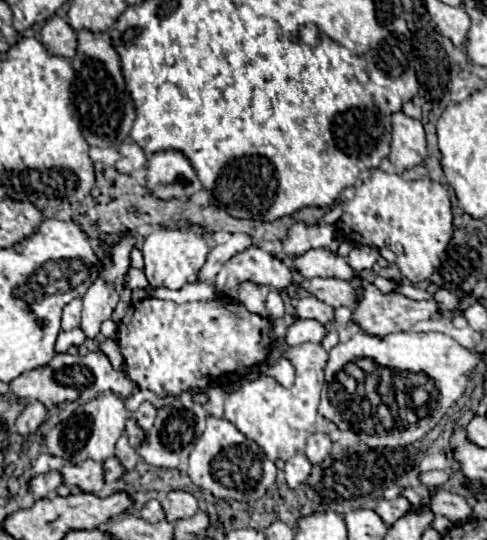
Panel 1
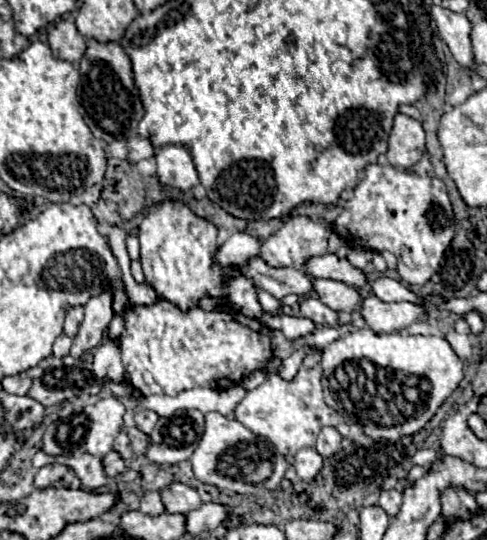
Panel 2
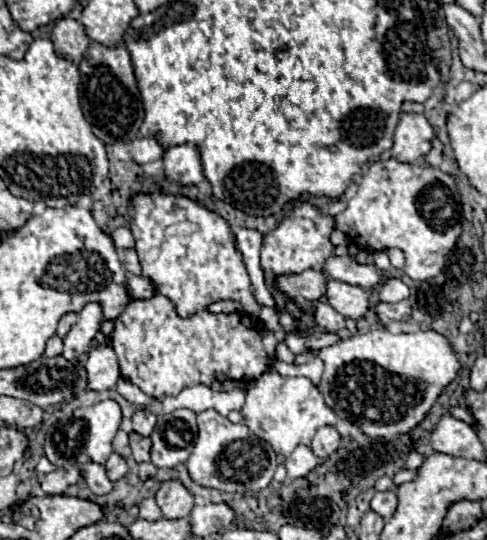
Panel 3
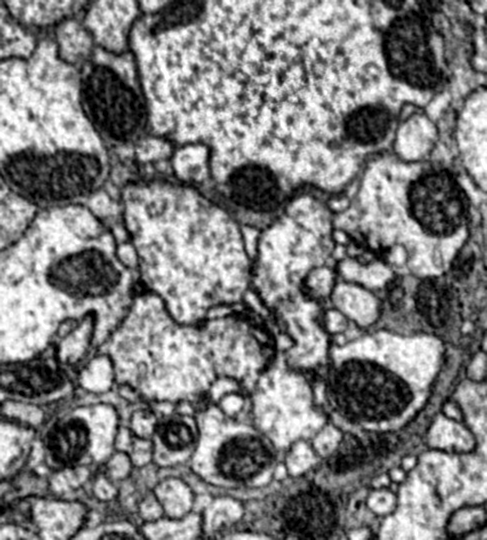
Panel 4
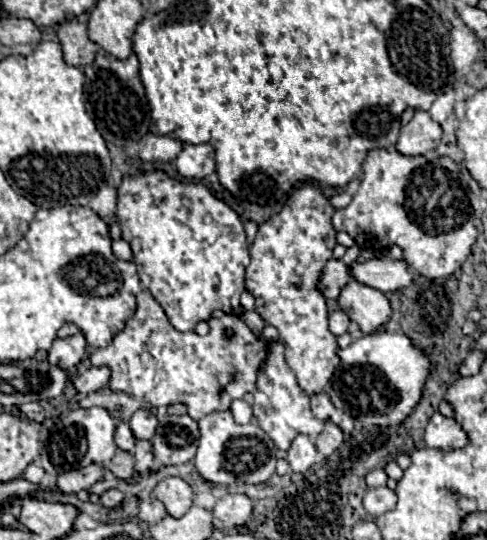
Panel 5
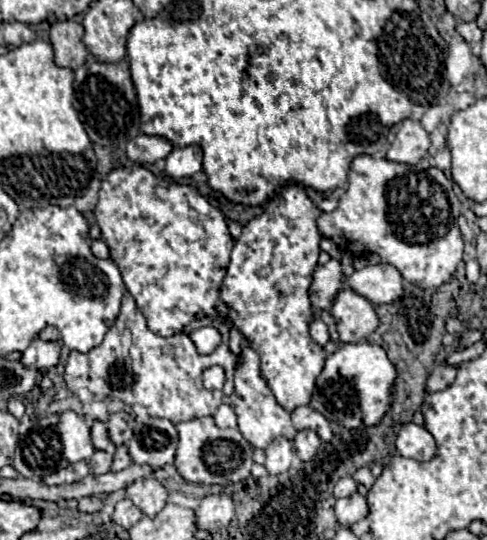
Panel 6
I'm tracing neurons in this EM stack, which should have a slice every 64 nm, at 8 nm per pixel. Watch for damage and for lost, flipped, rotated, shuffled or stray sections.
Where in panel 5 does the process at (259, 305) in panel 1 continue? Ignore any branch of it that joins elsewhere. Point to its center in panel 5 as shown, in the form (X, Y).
(191, 252)

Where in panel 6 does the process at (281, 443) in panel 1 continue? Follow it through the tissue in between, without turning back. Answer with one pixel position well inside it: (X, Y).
(261, 420)

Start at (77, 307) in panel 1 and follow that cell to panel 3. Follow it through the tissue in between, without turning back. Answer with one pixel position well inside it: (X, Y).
(68, 323)

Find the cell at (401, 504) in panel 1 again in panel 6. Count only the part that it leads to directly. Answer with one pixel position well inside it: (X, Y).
(349, 511)

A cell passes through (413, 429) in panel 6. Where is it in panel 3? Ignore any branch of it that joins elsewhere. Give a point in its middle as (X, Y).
(452, 437)

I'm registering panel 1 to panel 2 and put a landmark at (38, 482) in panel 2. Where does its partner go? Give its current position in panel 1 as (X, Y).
(42, 491)

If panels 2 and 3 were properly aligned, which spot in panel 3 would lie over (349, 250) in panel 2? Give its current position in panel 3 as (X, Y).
(351, 248)

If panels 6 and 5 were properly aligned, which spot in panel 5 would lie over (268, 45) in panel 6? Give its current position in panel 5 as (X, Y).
(279, 39)

